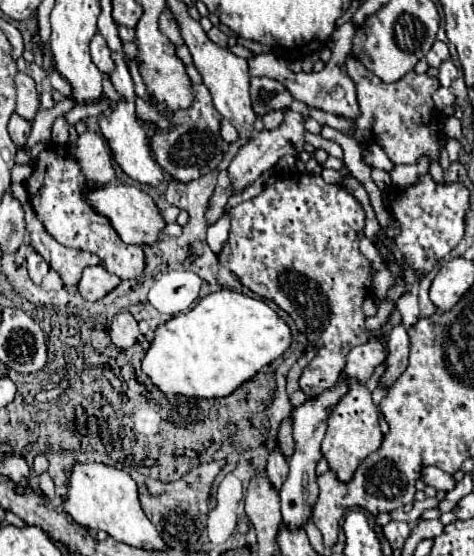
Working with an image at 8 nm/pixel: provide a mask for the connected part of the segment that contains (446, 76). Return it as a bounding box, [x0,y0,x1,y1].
[438,60,458,88]

